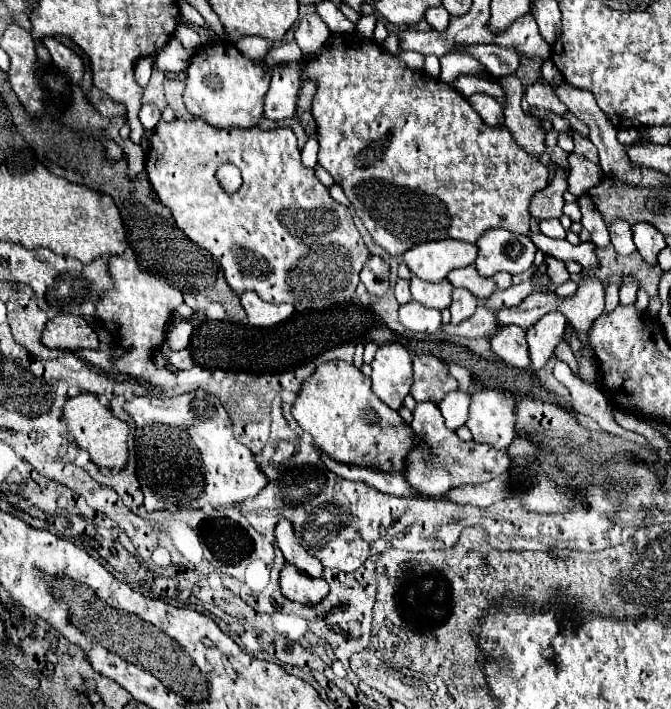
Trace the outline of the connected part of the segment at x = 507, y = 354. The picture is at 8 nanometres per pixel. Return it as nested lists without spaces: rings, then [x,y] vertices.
[[[502,326],[490,338],[490,346],[492,352],[506,364],[522,370],[530,368],[530,354],[526,350],[526,330],[518,326]]]

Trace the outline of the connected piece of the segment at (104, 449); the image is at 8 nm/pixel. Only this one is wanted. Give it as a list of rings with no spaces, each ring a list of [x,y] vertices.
[[[78,394],[74,398],[68,398],[64,404],[64,418],[68,422],[68,428],[76,440],[76,444],[90,452],[90,458],[96,466],[106,468],[124,468],[128,462],[128,424],[118,420],[110,408],[102,406],[100,400],[94,394]]]

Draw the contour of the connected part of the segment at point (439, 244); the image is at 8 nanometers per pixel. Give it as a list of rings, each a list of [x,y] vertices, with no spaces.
[[[436,240],[414,246],[402,254],[410,272],[426,282],[442,282],[450,270],[474,264],[478,248],[458,240]]]

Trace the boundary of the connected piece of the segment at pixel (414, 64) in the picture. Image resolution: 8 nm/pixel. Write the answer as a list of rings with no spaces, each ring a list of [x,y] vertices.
[[[398,52],[396,58],[402,60],[406,66],[410,66],[410,70],[422,70],[424,68],[424,54],[418,54],[418,52]]]

